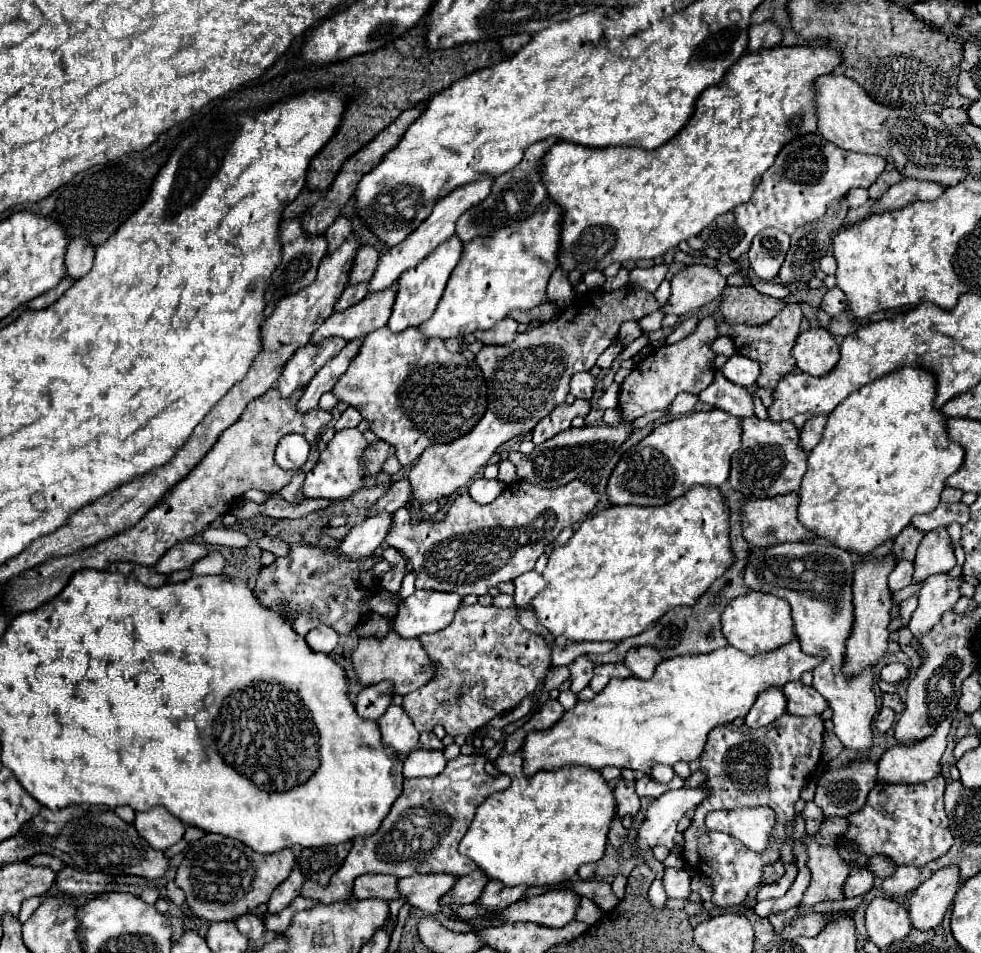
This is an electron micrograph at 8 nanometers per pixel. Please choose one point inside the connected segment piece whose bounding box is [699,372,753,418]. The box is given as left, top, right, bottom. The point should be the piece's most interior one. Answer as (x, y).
(732, 398)

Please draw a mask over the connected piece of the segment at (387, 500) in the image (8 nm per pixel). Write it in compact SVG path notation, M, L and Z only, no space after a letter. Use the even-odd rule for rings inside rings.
M397 480L389 486L389 490L367 510L365 518L371 518L377 512L395 512L397 508L405 506L409 500L409 482L407 480Z

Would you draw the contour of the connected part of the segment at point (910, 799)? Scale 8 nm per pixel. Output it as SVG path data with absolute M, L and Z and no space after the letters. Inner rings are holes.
M937 776L925 784L881 784L869 792L869 800L861 812L849 816L849 830L845 834L863 854L885 854L897 866L925 866L943 856L953 846L949 822L943 810L945 778Z

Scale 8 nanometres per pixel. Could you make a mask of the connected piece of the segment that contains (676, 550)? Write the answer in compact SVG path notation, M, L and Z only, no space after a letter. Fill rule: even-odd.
M693 488L689 496L665 504L665 508L609 506L587 518L567 544L549 554L543 570L549 594L537 594L531 608L537 622L553 636L565 636L567 642L621 642L641 634L669 608L695 604L697 598L719 578L729 564L729 510L717 488Z

